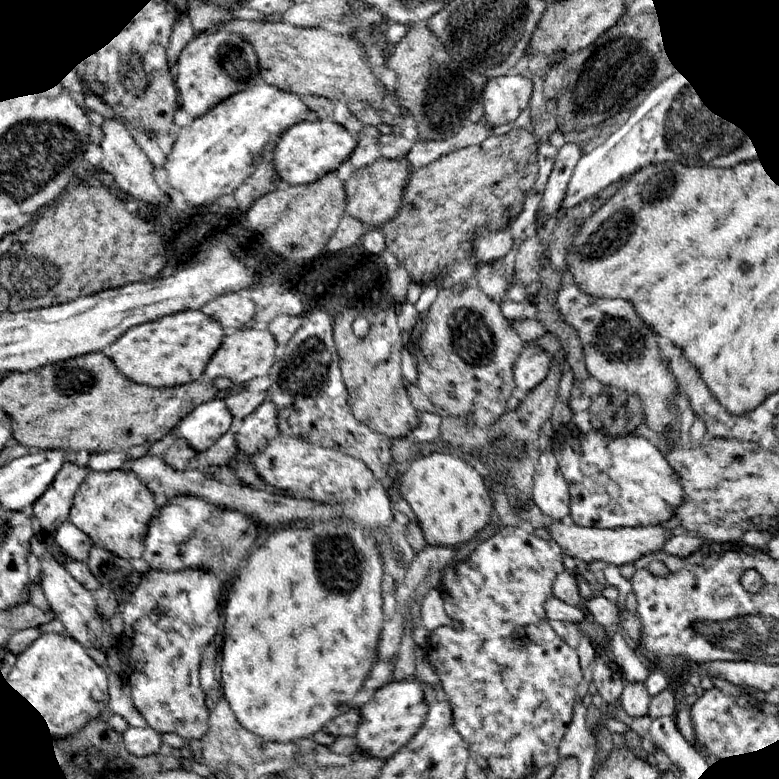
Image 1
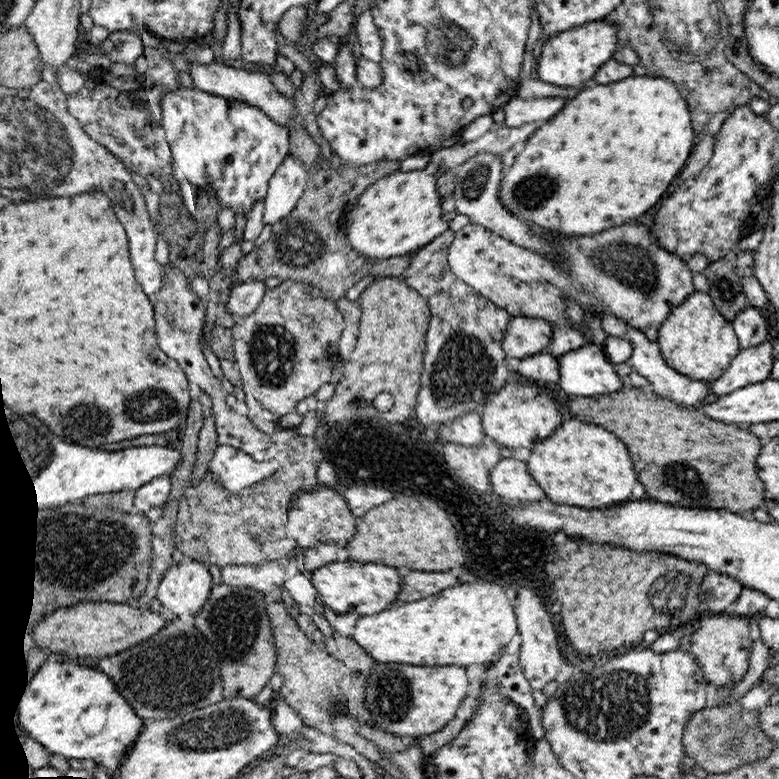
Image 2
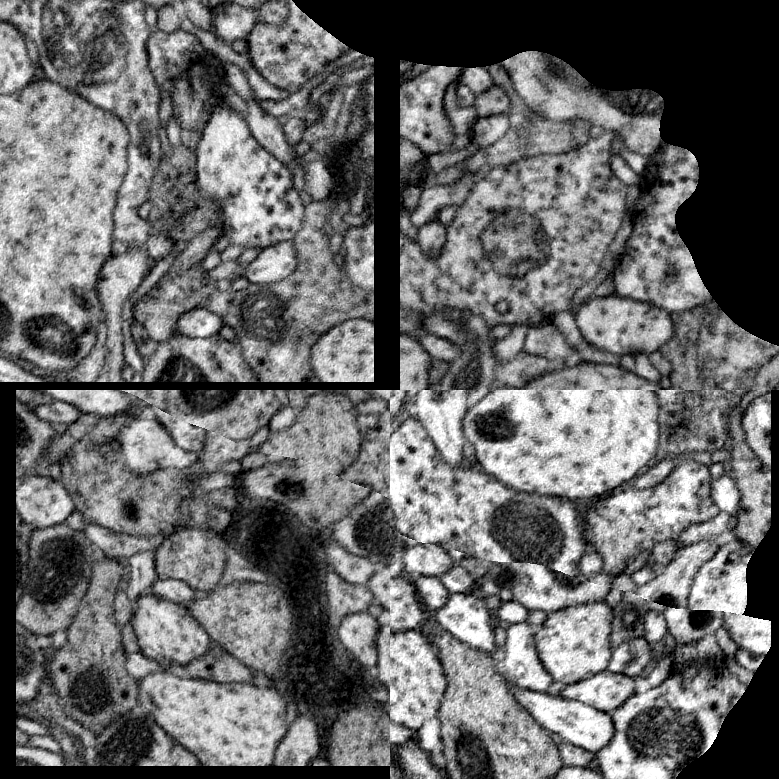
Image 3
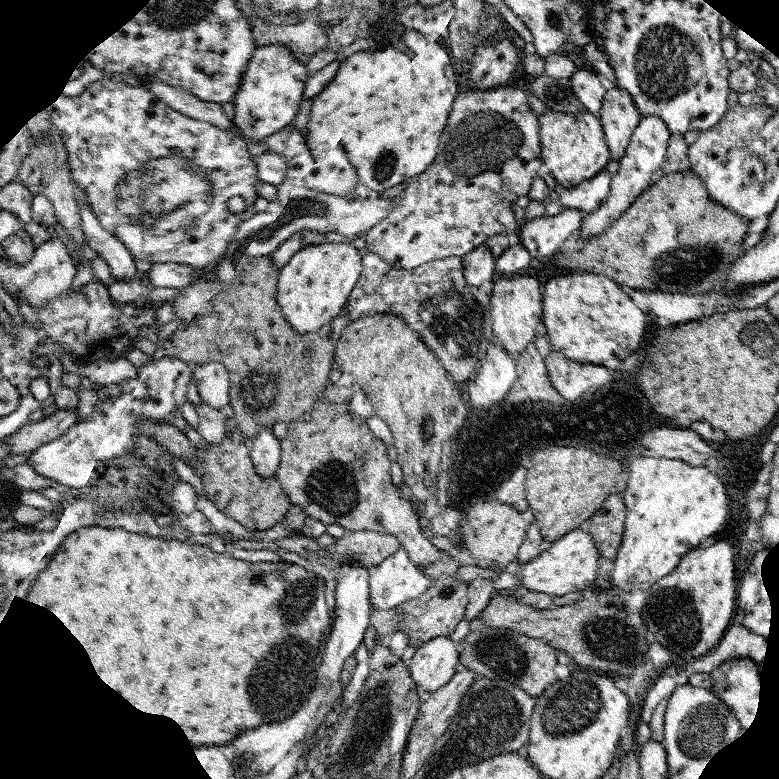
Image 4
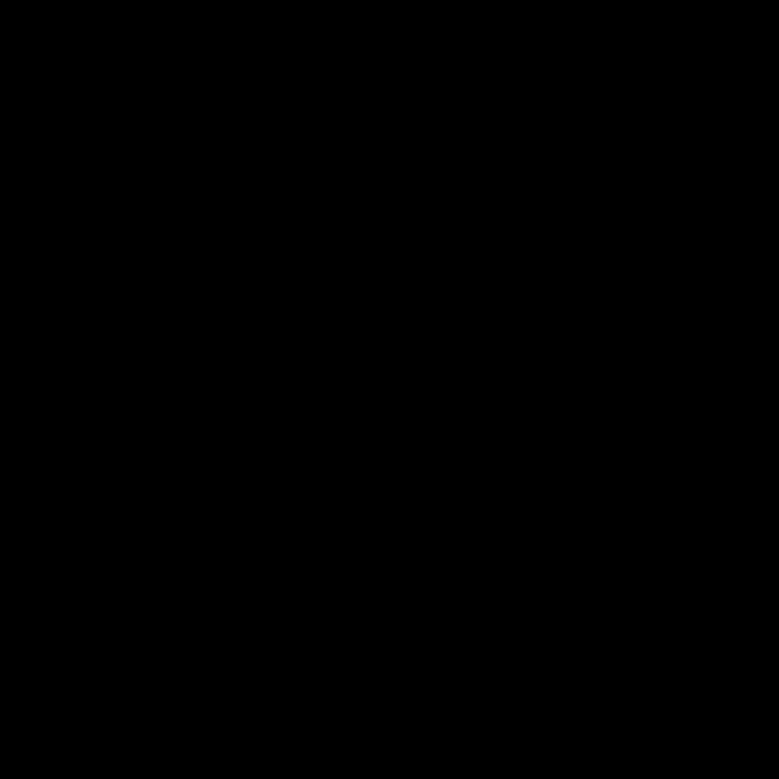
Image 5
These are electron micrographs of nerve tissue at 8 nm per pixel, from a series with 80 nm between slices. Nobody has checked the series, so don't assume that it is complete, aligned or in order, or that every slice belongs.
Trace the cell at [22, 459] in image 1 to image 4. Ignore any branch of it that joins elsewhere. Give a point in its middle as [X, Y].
[648, 149]

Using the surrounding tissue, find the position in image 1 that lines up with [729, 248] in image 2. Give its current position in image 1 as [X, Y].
[134, 608]

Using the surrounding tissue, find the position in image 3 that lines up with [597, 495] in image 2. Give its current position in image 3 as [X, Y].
[392, 708]

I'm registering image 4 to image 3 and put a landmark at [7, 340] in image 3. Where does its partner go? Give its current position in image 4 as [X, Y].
[301, 651]

